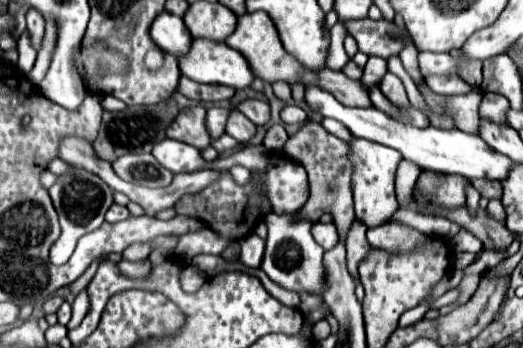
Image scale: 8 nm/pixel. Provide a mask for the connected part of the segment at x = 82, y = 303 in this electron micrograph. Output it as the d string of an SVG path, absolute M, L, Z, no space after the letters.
M83 290L83 292L77 294L77 298L73 302L73 316L71 316L69 324L67 324L67 330L73 330L73 328L77 328L81 324L81 318L87 314L87 308L89 308L89 300L87 300L87 294Z

